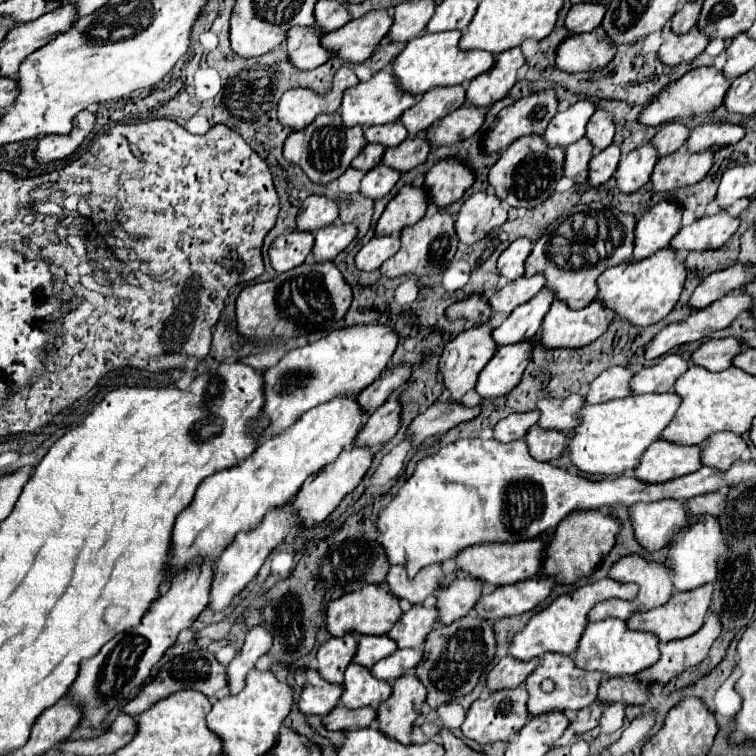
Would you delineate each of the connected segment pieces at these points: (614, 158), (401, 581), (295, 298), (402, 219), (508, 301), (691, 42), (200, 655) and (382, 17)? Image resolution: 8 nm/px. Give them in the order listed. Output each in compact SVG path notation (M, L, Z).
M612 143L610 147L602 149L600 153L596 153L590 161L590 175L588 175L588 183L592 187L598 187L602 183L606 183L616 167L618 167L618 161L620 161L620 147L616 143Z
M440 565L424 567L416 575L416 579L408 579L404 575L404 567L390 567L390 571L386 575L390 593L398 599L410 601L412 605L422 605L428 595L436 593L440 589L442 579L444 579L444 573L442 573Z
M304 263L266 283L248 285L236 299L238 331L250 339L290 339L308 331L334 329L352 303L352 289L340 269L328 263Z
M406 185L400 189L400 193L390 199L386 205L382 217L376 225L376 235L392 235L396 231L402 231L404 227L416 223L416 219L422 219L428 209L428 195L424 187L412 187Z
M542 273L510 281L504 289L496 291L490 297L490 305L492 305L494 311L500 311L500 313L508 315L518 305L522 305L524 301L532 299L532 295L536 295L536 291L540 291L544 287L544 283L546 283L546 279L544 279Z
M694 27L692 31L684 33L684 35L678 35L670 29L664 29L662 39L664 41L662 41L658 55L666 65L692 61L694 57L698 57L706 49L706 45L710 41L710 37L704 35L698 27Z
M196 649L196 651L190 651L190 653L184 653L180 657L174 657L164 669L158 671L158 675L132 699L128 701L124 707L122 707L122 713L134 717L134 715L140 715L144 709L152 707L154 703L158 703L160 699L176 693L176 691L182 691L182 689L194 689L194 691L200 691L204 693L206 697L214 697L218 691L222 691L226 687L226 675L224 675L224 667L216 661L214 653L210 653L208 649Z
M388 9L370 11L360 19L348 21L344 27L326 33L322 43L348 63L366 61L378 47L382 37L392 27L392 15Z

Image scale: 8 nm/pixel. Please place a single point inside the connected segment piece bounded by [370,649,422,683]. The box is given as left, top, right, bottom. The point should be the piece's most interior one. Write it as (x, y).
(404, 660)

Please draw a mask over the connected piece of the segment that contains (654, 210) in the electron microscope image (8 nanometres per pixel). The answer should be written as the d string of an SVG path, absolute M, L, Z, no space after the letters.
M660 201L650 207L636 225L634 259L644 259L652 251L670 245L672 237L682 227L682 207L676 201Z

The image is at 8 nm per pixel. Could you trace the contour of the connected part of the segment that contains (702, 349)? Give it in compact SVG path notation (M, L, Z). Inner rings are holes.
M726 337L726 339L712 339L702 343L692 355L690 363L704 367L708 371L722 371L732 365L732 357L740 351L740 339L736 337Z

